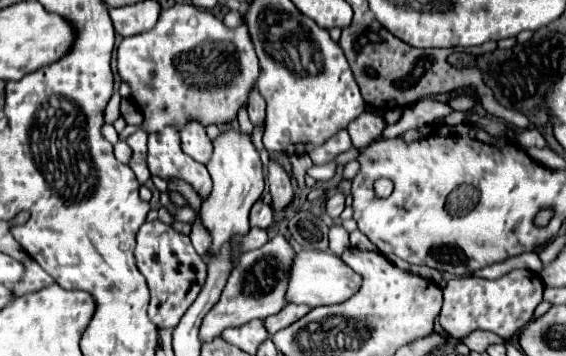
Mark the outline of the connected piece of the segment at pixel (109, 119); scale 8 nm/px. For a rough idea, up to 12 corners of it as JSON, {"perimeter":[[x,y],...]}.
{"perimeter":[[119,94],[111,96],[105,108],[105,122],[119,118]]}

